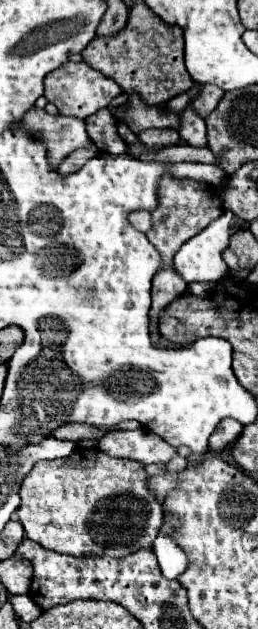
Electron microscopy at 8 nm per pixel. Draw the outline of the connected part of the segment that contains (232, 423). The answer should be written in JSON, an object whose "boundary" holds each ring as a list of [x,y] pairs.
{"boundary":[[[224,418],[216,426],[214,434],[210,436],[210,450],[222,450],[222,448],[226,448],[228,444],[232,444],[240,436],[240,432],[242,432],[242,424],[238,420]]]}

